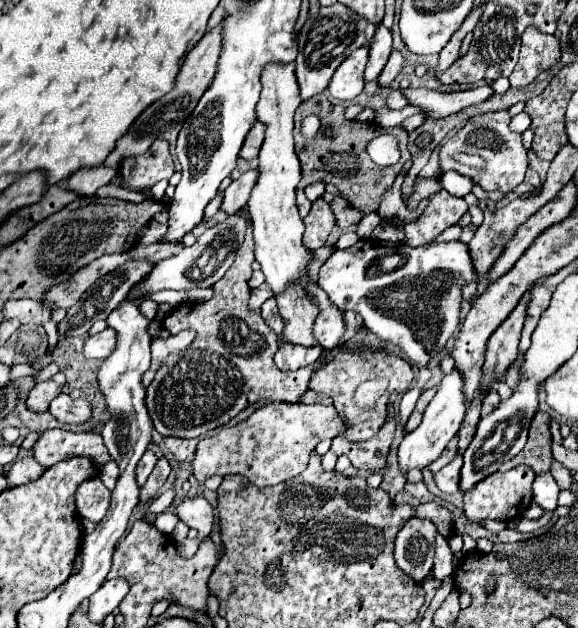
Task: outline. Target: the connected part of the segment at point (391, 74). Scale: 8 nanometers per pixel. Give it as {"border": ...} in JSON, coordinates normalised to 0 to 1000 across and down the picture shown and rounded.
{"border":[[[680,81],[680,84],[673,88],[673,97],[670,97],[666,110],[659,113],[659,123],[652,126],[656,139],[673,139],[673,135],[676,135],[676,129],[690,119],[694,107],[697,107],[697,88],[694,88],[690,81]]]}

